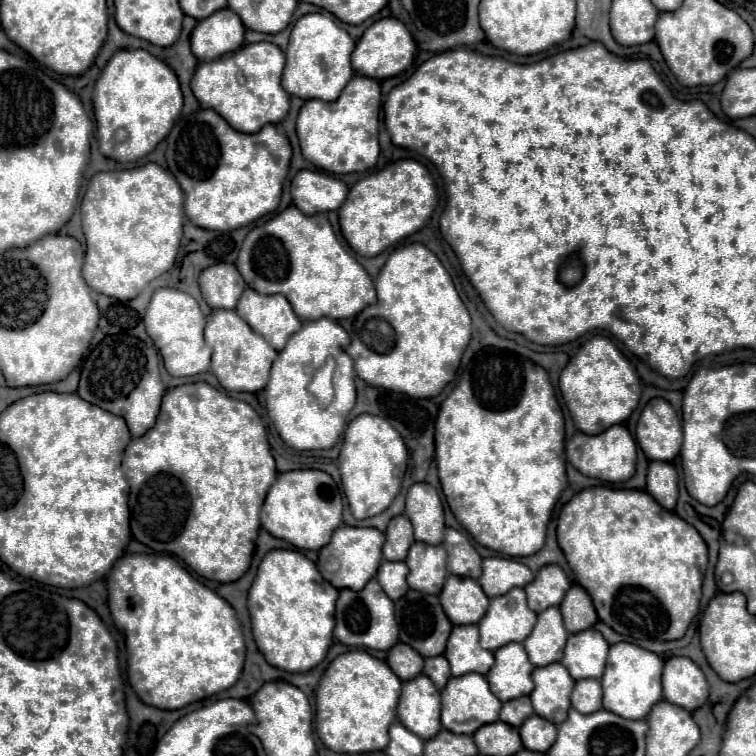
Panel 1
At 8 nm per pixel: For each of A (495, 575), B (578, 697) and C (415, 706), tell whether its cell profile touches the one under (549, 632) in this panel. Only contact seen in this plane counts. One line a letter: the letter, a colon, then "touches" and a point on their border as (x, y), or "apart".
A: apart
B: apart
C: apart

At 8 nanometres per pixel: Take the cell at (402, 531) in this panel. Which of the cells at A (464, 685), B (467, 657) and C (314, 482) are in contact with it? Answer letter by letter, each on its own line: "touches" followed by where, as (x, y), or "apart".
A: apart
B: apart
C: apart

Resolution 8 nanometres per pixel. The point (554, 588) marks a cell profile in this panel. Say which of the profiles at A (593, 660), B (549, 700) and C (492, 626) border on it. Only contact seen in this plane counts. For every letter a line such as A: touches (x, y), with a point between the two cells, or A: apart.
A: apart
B: apart
C: touches (527, 602)

